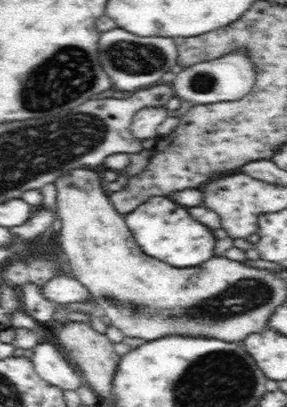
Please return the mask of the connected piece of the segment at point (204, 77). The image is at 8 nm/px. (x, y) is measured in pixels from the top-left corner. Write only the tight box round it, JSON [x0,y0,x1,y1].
[169,48,257,105]

